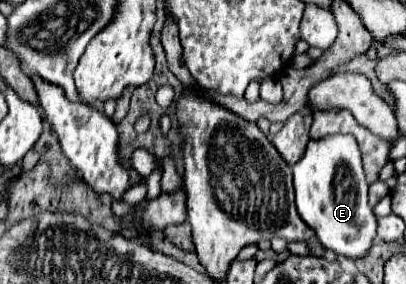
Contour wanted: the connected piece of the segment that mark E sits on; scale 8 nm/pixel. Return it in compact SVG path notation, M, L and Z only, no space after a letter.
M335 134L323 140L311 140L305 150L305 156L293 166L293 184L295 184L297 212L301 220L313 228L323 248L335 252L337 256L345 256L353 260L365 258L369 254L375 240L377 218L373 214L373 208L367 202L367 182L365 182L363 164L361 164L361 152L353 136Z

